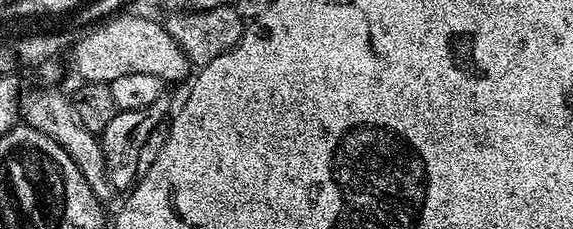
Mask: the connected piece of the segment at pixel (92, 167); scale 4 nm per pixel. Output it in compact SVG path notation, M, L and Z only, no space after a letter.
M45 89L49 91L33 91L29 96L22 98L19 103L19 111L24 122L30 127L39 129L50 135L58 145L67 149L67 153L79 165L83 177L91 189L97 194L97 198L105 201L111 194L108 175L105 172L104 151L101 148L101 140L94 132L89 131L79 121L79 117L73 108L73 100L68 94L64 95L57 89Z

